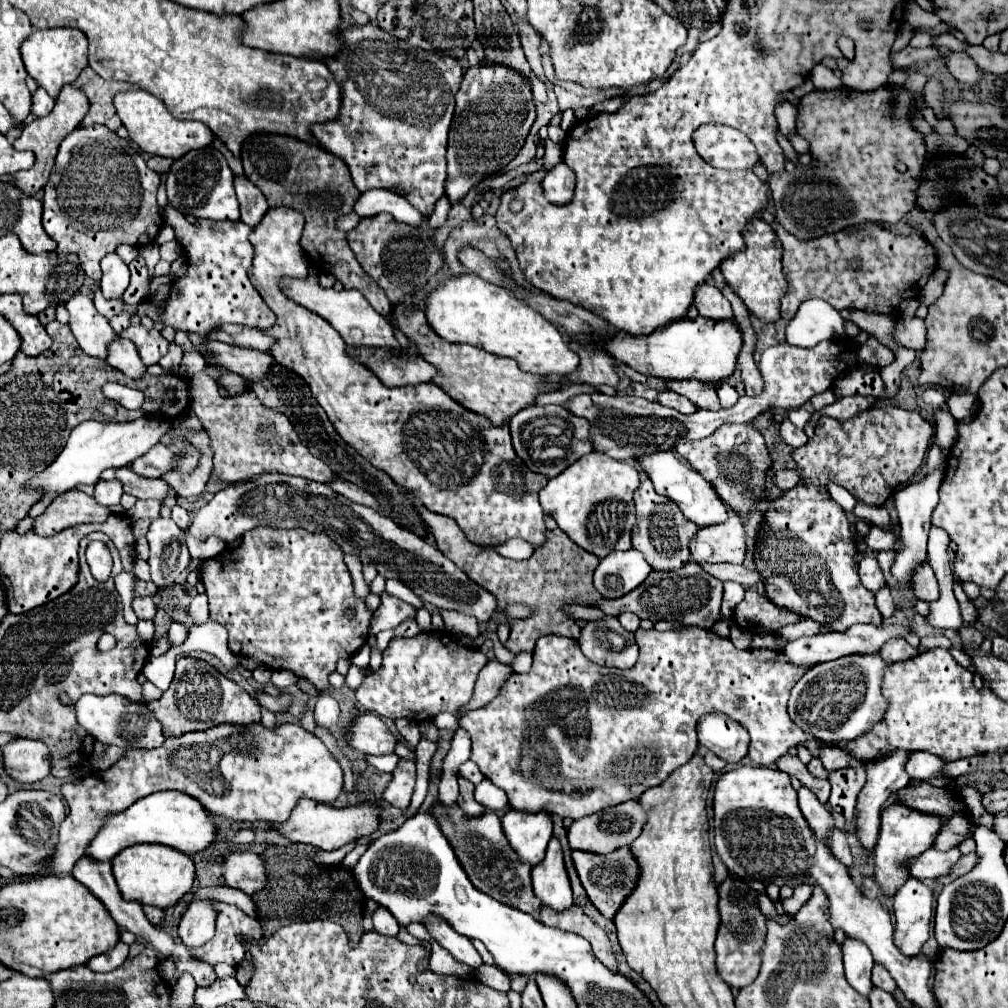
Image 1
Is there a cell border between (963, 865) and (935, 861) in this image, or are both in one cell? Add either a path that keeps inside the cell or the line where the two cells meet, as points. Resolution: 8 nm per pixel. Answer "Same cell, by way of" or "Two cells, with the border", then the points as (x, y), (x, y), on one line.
Two cells, with the border (935, 879), (946, 876), (962, 855)

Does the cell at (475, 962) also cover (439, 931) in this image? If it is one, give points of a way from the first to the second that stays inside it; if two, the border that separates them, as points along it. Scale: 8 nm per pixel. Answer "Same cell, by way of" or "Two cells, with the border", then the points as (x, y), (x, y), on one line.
Same cell, by way of (468, 952)

